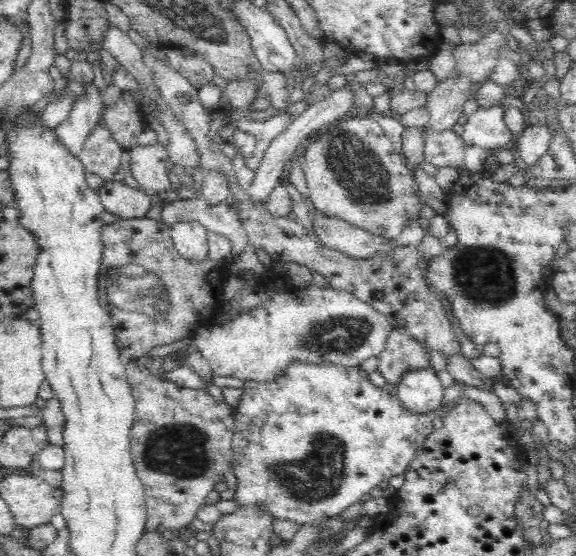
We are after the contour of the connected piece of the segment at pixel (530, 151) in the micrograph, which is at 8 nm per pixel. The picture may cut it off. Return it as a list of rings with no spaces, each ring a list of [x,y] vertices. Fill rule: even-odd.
[[[533,122],[519,137],[520,156],[529,166],[537,165],[551,143],[551,133],[543,123]]]

